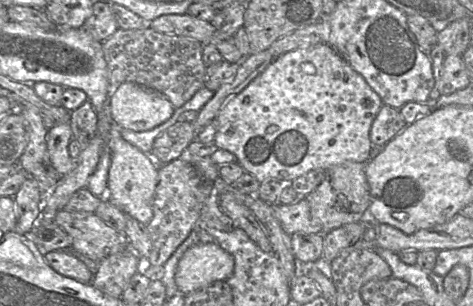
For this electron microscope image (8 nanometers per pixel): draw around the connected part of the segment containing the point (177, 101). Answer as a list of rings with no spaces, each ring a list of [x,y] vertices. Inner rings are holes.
[[[151,27],[122,29],[102,42],[109,74],[108,98],[124,82],[134,82],[163,93],[175,108],[184,105],[202,87],[205,87],[206,65],[203,62],[204,45],[196,39],[158,32]]]

